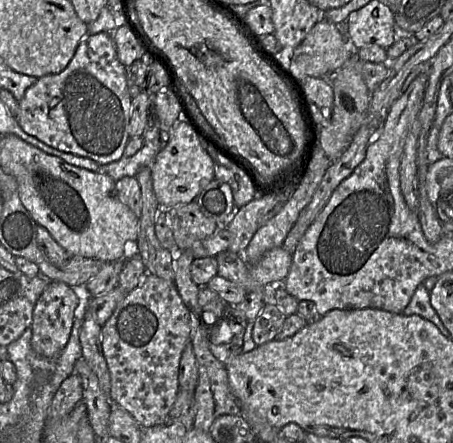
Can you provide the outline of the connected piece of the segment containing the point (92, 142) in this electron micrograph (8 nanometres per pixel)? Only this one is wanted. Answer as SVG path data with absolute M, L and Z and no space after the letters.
M100 32L97 34L87 34L82 38L75 54L67 67L58 74L49 74L42 76L37 79L37 81L30 86L21 101L19 101L19 110L16 121L19 123L22 130L30 135L40 140L44 144L60 150L62 152L71 153L80 157L89 158L94 162L98 163L100 166L110 164L112 162L118 161L123 156L124 149L129 137L129 121L130 121L130 108L131 108L132 98L129 95L127 80L126 80L126 67L121 64L117 57L116 48L112 38L112 33Z

